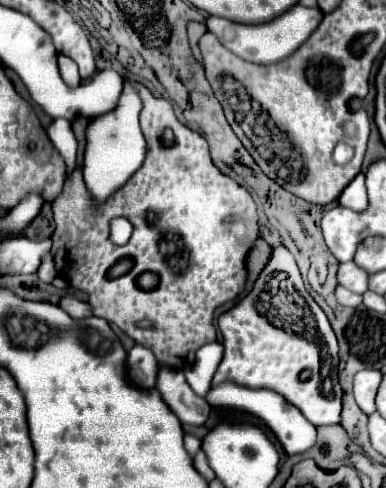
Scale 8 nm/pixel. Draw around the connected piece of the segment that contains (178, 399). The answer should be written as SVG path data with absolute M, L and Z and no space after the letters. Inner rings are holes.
M161 366L157 376L157 390L161 392L165 404L175 412L183 424L203 426L209 420L211 406L205 398L199 398L187 384L181 370L171 370Z

